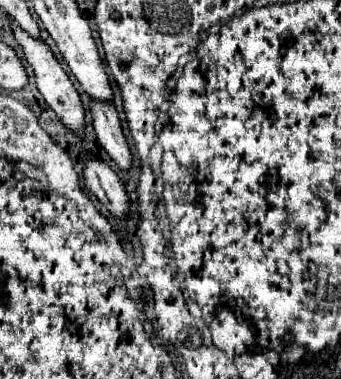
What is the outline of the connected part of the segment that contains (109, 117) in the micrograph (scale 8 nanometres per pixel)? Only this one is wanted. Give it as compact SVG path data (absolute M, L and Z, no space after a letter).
M91 99L89 103L91 117L93 117L93 127L99 145L109 153L109 157L123 169L127 171L131 167L131 153L129 145L125 141L125 135L121 131L121 121L119 115L109 101L95 101Z

